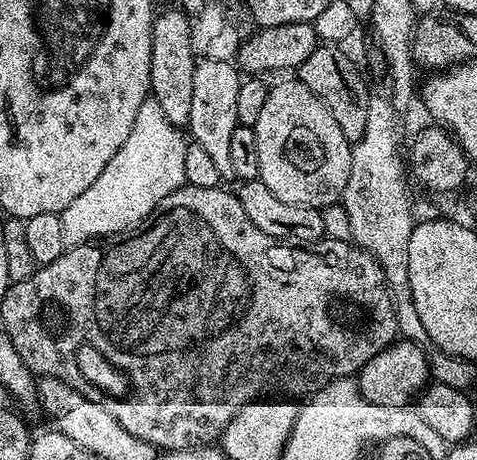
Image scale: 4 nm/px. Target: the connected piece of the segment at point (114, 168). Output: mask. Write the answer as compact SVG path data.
M152 97L140 105L136 121L128 132L128 141L104 165L104 173L60 212L60 229L67 247L97 241L107 235L121 235L149 220L162 207L164 197L187 186L184 177L184 153L187 136L164 117L160 105Z

